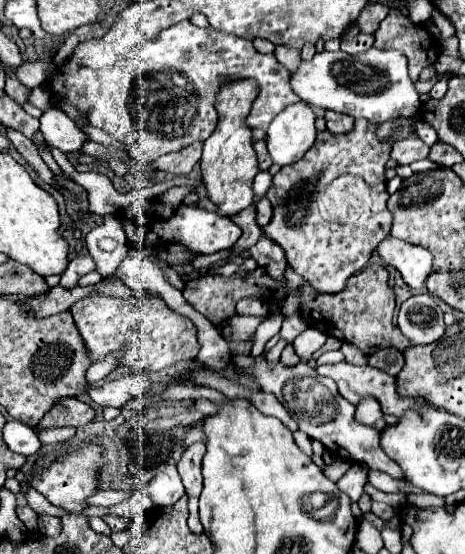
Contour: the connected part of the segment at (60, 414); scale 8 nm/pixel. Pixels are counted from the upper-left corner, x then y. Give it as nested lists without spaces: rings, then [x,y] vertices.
[[[60,398],[38,422],[38,430],[50,430],[50,428],[62,428],[62,426],[74,426],[80,428],[88,424],[94,418],[94,412],[88,404],[76,400],[76,398]]]

